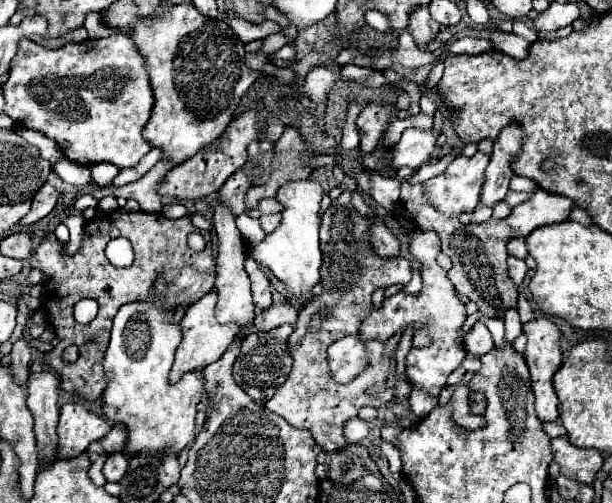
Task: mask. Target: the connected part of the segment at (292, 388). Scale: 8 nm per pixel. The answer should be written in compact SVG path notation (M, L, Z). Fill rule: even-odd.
M345 190L337 200L331 202L327 212L321 216L321 252L323 252L323 266L321 266L321 286L323 292L309 300L299 310L299 320L295 324L293 334L289 336L289 352L293 358L293 370L287 376L285 384L273 394L273 398L265 404L267 410L285 418L293 428L309 430L313 440L323 450L341 450L347 446L343 438L343 424L349 418L355 418L361 408L373 406L381 408L395 400L395 388L387 388L387 378L397 370L395 354L387 356L385 344L367 342L369 352L369 366L361 372L353 382L339 386L329 378L329 364L327 364L327 348L347 336L357 334L361 322L367 314L373 312L371 296L375 290L385 290L389 286L401 284L407 286L411 280L411 262L405 256L381 258L375 254L369 242L369 230L373 228L373 220L361 220L361 214L353 210L351 204L353 190ZM367 386L379 386L379 398L369 398L365 394Z

